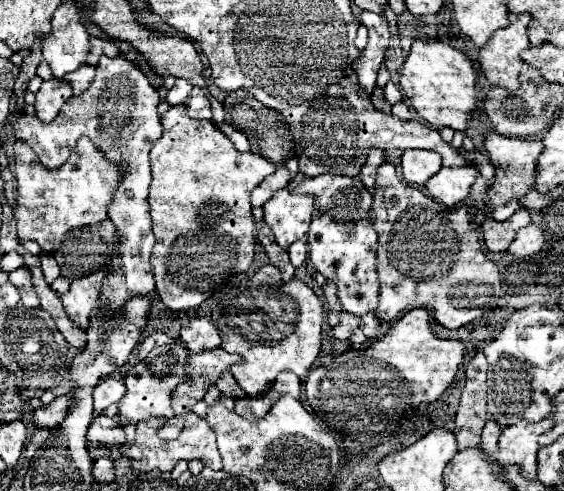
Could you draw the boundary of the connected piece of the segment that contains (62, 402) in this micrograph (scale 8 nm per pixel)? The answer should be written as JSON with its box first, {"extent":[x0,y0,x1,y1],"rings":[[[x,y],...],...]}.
{"extent":[31,396,69,428],"rings":[[[59,396],[55,398],[51,404],[41,406],[39,410],[33,412],[31,424],[35,428],[51,428],[57,426],[65,416],[67,416],[67,408],[69,408],[69,396]]]}

